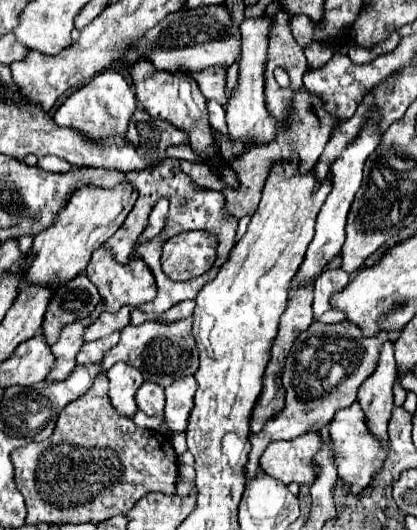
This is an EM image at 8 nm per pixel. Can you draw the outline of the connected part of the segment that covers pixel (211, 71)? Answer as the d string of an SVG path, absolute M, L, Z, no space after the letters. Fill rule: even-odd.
M209 67L205 71L193 73L193 79L199 83L199 89L203 91L203 95L207 99L217 99L219 103L223 103L223 107L227 105L229 97L225 95L225 77L227 77L227 69L225 67Z

